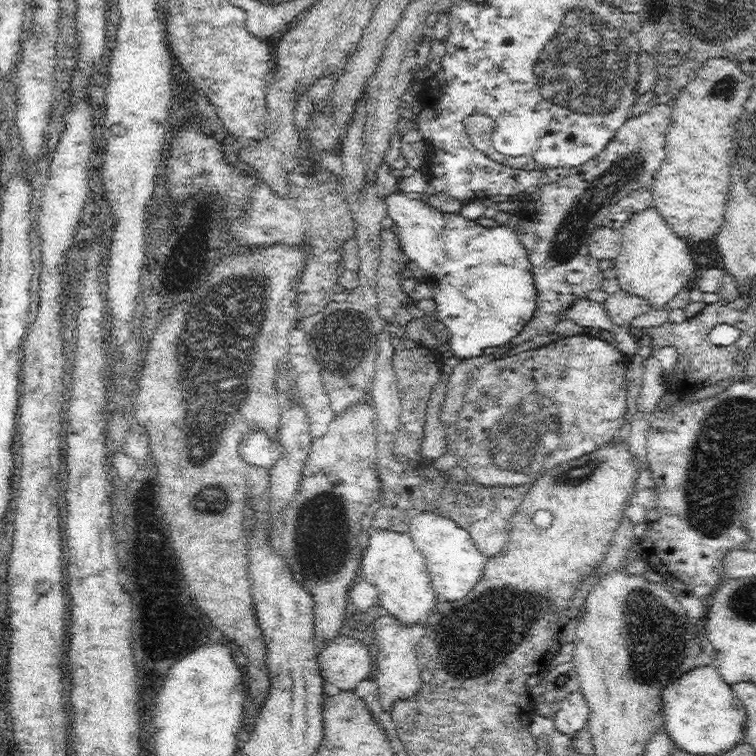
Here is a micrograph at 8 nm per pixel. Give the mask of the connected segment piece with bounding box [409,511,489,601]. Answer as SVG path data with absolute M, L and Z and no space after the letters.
M427 511L412 517L409 532L424 555L438 598L446 601L464 598L480 580L489 559L476 548L470 533L460 528L456 521Z

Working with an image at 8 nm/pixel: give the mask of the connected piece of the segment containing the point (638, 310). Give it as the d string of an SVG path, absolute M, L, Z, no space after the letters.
M622 291L610 294L604 300L603 307L614 324L630 326L630 320L648 312L652 305L648 300Z

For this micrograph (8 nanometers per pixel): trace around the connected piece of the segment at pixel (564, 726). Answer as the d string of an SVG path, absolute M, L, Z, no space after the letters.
M580 691L568 694L559 703L559 711L555 713L555 729L561 730L563 734L574 735L579 730L586 729L588 725L589 709L584 695Z

